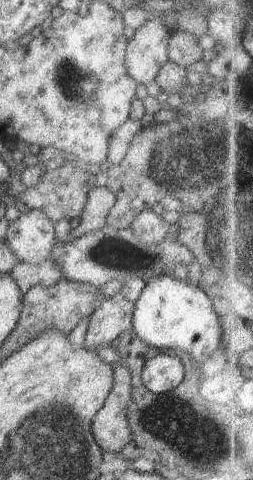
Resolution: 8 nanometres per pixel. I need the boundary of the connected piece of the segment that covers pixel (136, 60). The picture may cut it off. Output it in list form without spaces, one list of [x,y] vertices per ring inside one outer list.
[[[157,17],[134,30],[128,40],[125,65],[140,89],[157,77],[168,60],[168,41],[172,33]]]

